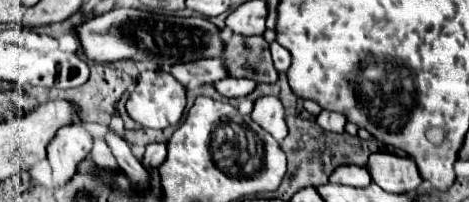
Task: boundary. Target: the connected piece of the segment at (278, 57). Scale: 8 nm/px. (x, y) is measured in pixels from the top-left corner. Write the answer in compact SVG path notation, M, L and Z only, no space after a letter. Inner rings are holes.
M277 42L271 44L271 56L273 56L273 62L275 62L275 68L279 72L285 72L289 66L291 66L291 54Z

